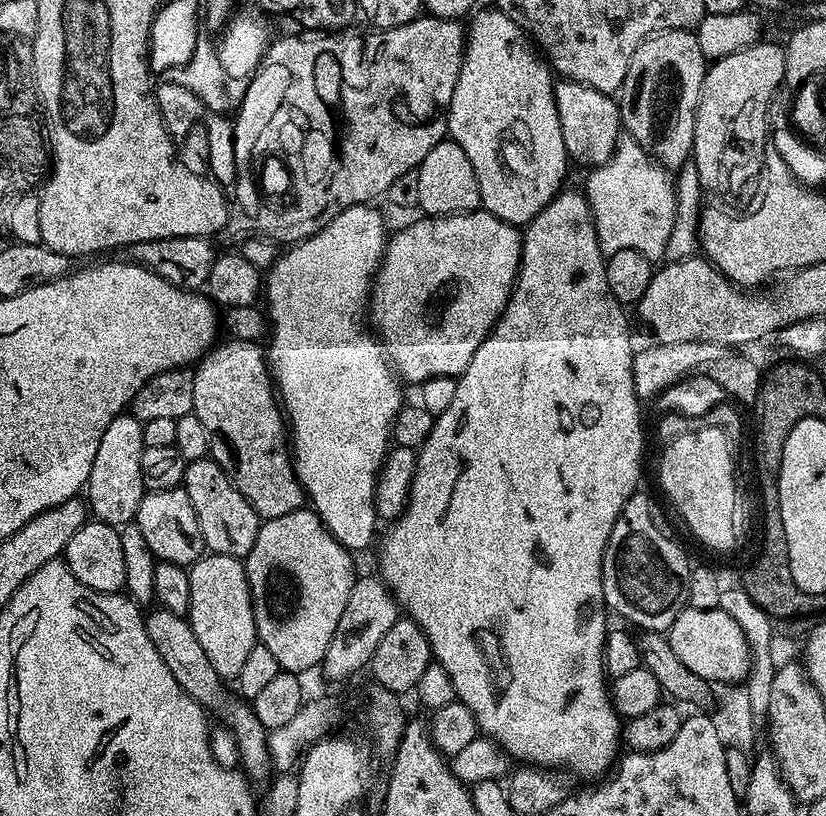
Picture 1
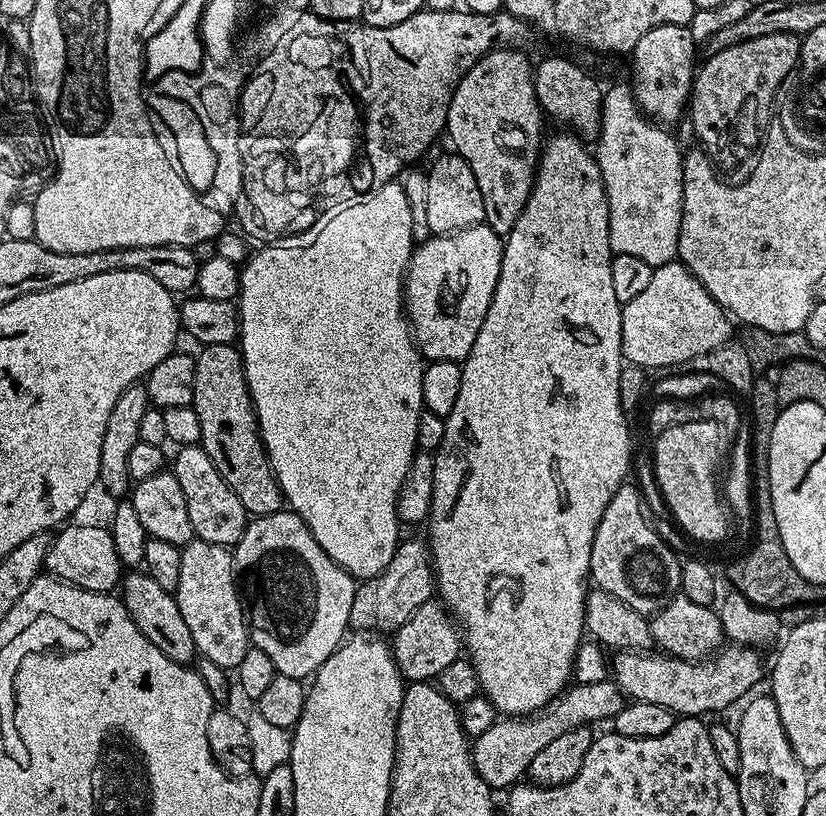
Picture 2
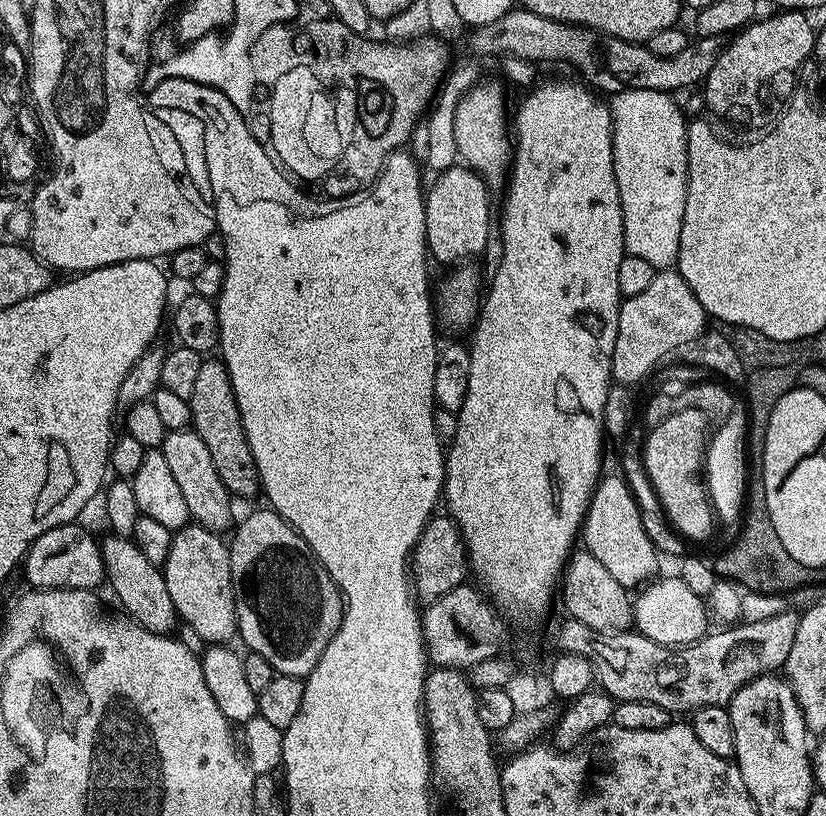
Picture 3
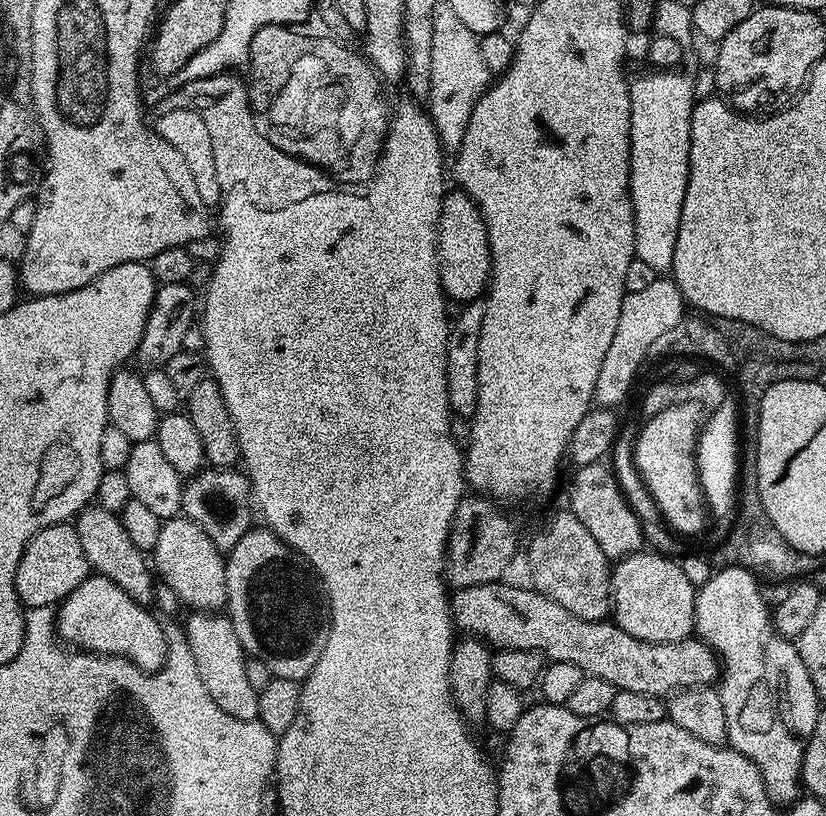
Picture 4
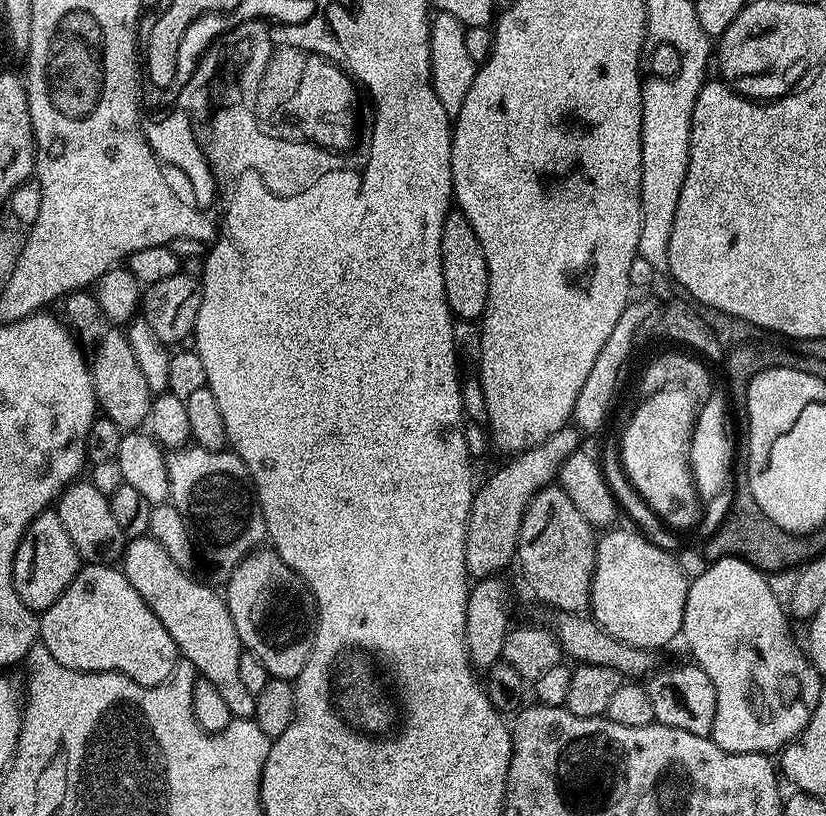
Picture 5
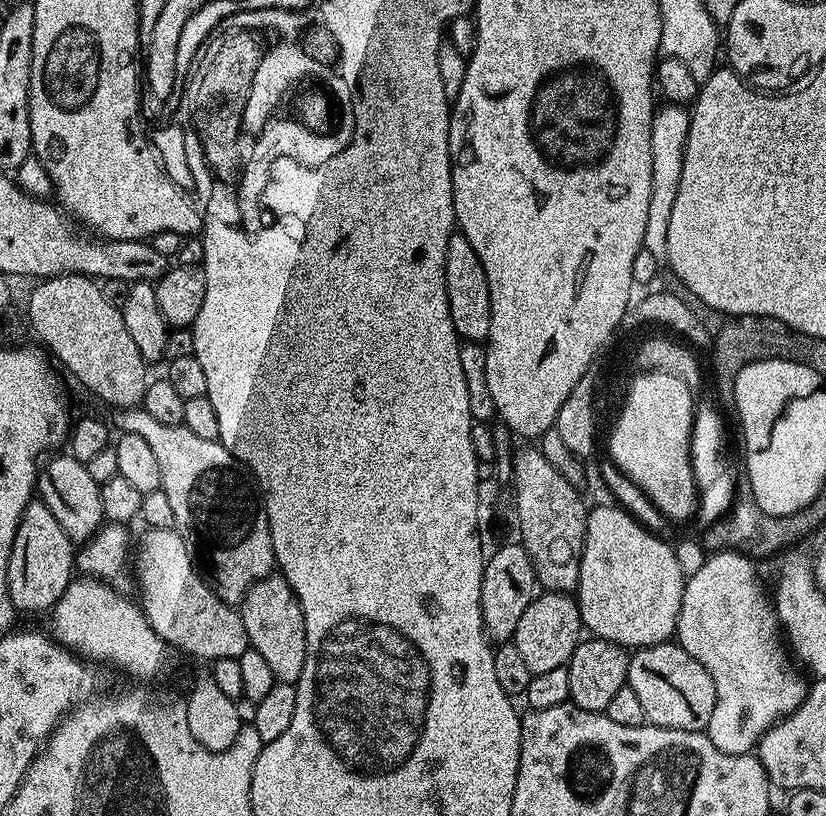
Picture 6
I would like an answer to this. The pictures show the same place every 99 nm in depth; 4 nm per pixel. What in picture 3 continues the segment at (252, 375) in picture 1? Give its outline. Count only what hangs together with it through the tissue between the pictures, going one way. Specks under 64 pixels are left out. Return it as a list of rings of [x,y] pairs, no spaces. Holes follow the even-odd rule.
[[[212,358],[205,359],[202,370],[198,370],[194,394],[190,394],[187,401],[192,411],[191,427],[198,434],[198,438],[206,442],[210,450],[210,459],[214,461],[214,470],[218,470],[226,490],[236,498],[256,495],[259,497],[262,492],[260,475],[248,439],[244,437],[244,427],[234,398],[232,383],[223,363],[216,358],[210,359]]]

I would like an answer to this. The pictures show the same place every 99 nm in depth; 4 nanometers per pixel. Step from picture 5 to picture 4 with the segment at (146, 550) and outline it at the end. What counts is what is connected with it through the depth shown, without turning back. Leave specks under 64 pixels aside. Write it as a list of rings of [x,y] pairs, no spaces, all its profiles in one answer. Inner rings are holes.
[[[194,612],[190,615],[192,616],[187,622],[184,622],[187,644],[190,646],[194,664],[206,690],[214,702],[218,703],[218,706],[230,717],[242,721],[256,719],[257,693],[247,679],[245,662],[248,658],[231,620],[225,615],[214,612]]]

